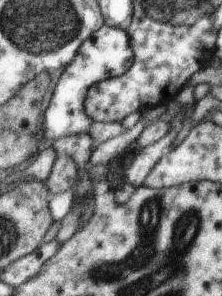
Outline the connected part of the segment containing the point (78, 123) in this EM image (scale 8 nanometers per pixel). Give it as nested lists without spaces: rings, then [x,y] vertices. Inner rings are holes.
[[[103,24],[101,29],[83,41],[73,61],[66,65],[61,75],[56,77],[53,92],[46,102],[43,114],[45,141],[51,143],[51,141],[58,140],[59,137],[88,133],[93,120],[87,117],[84,105],[90,88],[100,81],[123,75],[131,67],[133,60],[134,53],[131,49],[129,34],[122,29]]]

